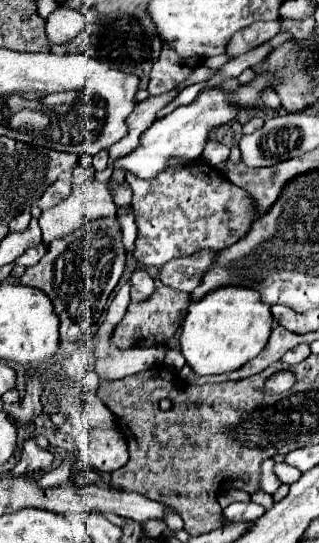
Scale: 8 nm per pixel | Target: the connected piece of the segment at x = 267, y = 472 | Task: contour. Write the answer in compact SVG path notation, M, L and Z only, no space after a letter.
M271 458L261 464L261 490L265 492L275 492L279 488L279 478L275 476L273 466L275 466L275 460Z

